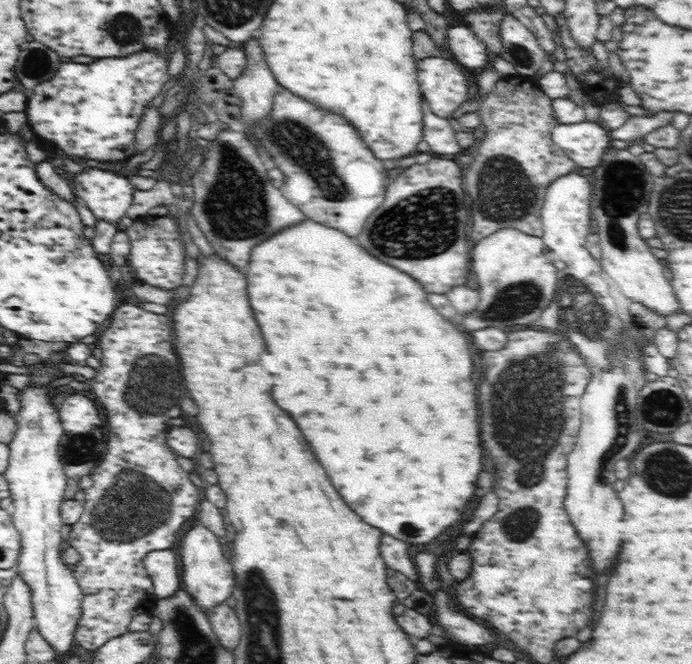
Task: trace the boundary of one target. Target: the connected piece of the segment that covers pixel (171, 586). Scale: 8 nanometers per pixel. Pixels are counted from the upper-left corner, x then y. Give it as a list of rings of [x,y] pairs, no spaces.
[[[172,550],[150,552],[148,558],[144,558],[143,565],[152,579],[153,591],[158,599],[170,598],[180,590],[181,570]]]

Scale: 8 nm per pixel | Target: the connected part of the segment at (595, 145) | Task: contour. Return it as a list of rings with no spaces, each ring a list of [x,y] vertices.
[[[587,120],[574,124],[558,123],[551,137],[557,148],[562,149],[577,167],[591,169],[602,162],[612,141],[606,127]]]

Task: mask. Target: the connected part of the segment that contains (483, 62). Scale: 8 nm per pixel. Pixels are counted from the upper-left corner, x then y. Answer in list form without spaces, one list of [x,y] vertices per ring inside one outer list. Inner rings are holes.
[[[468,25],[448,27],[448,50],[451,58],[466,69],[484,69],[490,63],[487,46]]]

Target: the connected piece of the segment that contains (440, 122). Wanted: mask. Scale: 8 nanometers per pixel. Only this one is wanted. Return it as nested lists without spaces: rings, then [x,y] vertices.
[[[423,105],[423,123],[424,128],[422,128],[422,132],[424,132],[424,142],[428,142],[430,144],[430,150],[432,152],[436,152],[436,154],[448,154],[448,156],[452,156],[452,154],[463,154],[471,153],[471,150],[462,150],[460,147],[460,143],[458,143],[457,135],[452,126],[450,125],[450,121],[447,118],[440,118],[440,115],[436,115],[429,109],[429,105]]]

